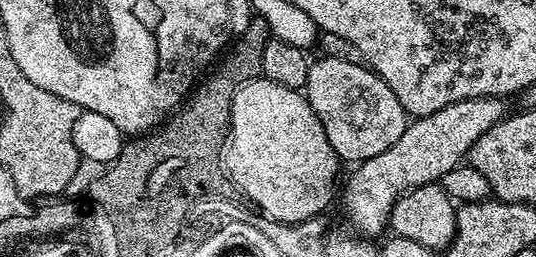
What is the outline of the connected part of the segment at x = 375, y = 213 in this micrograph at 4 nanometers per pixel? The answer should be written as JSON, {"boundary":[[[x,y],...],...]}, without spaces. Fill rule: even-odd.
{"boundary":[[[495,95],[455,101],[455,105],[439,109],[439,113],[414,118],[406,126],[403,137],[399,137],[387,153],[356,164],[354,171],[357,172],[345,187],[345,215],[354,227],[352,230],[365,237],[374,237],[386,230],[395,201],[416,187],[440,184],[441,178],[451,173],[451,169],[462,166],[471,145],[475,145],[487,129],[506,118],[505,103],[504,98]]]}

